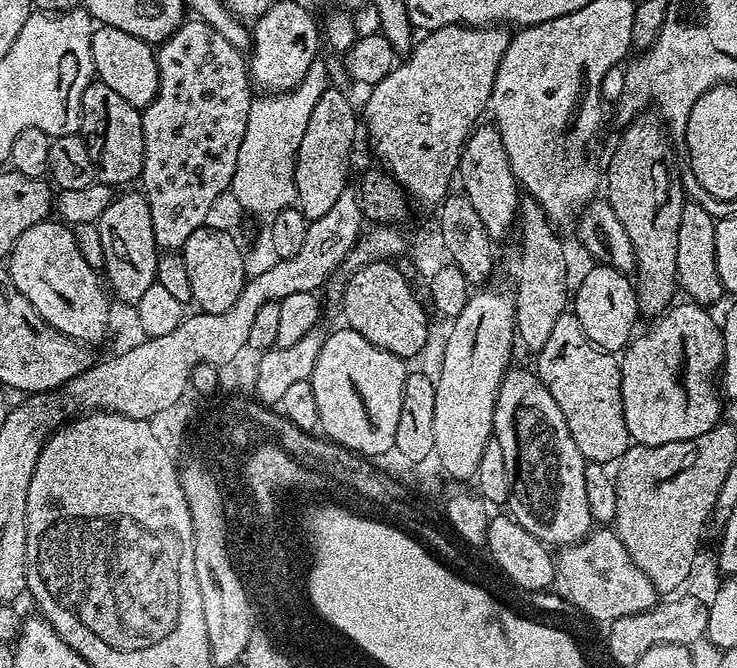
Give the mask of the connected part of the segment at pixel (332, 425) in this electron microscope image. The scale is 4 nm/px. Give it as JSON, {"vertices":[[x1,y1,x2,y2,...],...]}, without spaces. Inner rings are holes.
{"vertices":[[340,326,337,332,329,331,324,338,322,354,314,362,311,382,314,386,314,403,318,406,319,431,327,439,365,458,375,458,383,452,392,452,398,434,398,414,402,414,402,390,410,371,401,357,390,354,362,338,354,329]]}

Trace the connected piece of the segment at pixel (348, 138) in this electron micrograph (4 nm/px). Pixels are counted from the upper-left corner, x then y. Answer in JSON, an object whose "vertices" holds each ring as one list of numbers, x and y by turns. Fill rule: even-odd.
{"vertices":[[329,86,318,98,318,106,314,106,314,114,310,114,310,123,306,125,306,134,302,134,302,146,298,146,296,155,296,169,294,170,294,182,296,183,296,199,298,207,308,221,322,218,338,202,338,194,342,194,344,188,349,187,348,167,352,164,352,143,356,140,356,120,358,124,358,112,352,109,348,96,339,92,336,86]]}

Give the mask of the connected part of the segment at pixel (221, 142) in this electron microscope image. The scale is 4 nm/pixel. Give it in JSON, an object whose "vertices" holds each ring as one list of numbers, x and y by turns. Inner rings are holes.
{"vertices":[[195,18,185,19,178,31,155,49,155,54,158,94,142,112,142,191,150,206,157,249,180,250,194,230,209,223,208,215,216,199,232,187,234,170,238,166,238,150,242,150,242,138,246,138,246,118,250,118,254,85,245,53,230,46,218,30,210,30,206,22]]}

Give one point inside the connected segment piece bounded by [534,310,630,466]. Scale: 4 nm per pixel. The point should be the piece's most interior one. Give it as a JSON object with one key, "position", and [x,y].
{"position":[585,381]}

